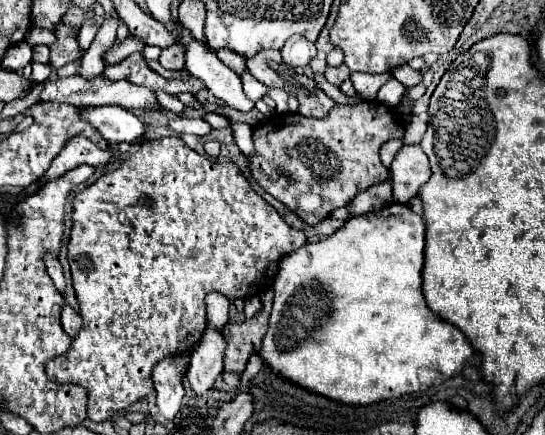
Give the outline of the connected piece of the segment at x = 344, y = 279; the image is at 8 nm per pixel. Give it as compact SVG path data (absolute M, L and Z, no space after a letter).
M405 204L355 216L321 242L305 244L285 256L275 278L269 330L259 356L281 378L339 404L367 406L427 390L455 376L475 354L467 336L435 316L423 298L421 268L425 222Z

